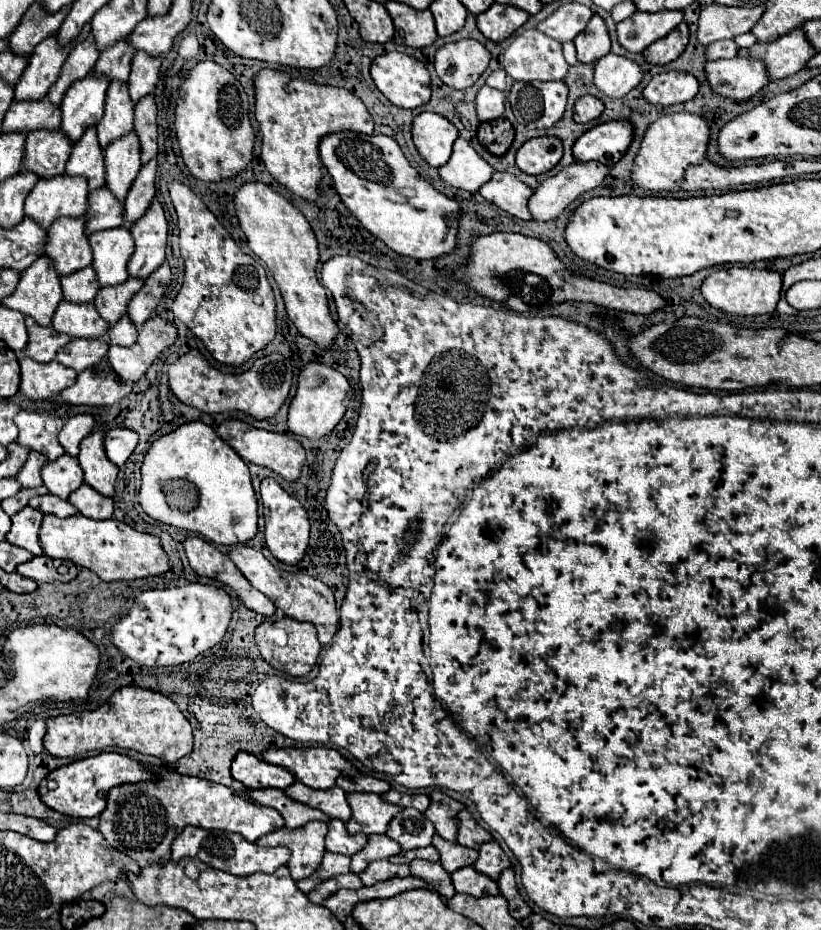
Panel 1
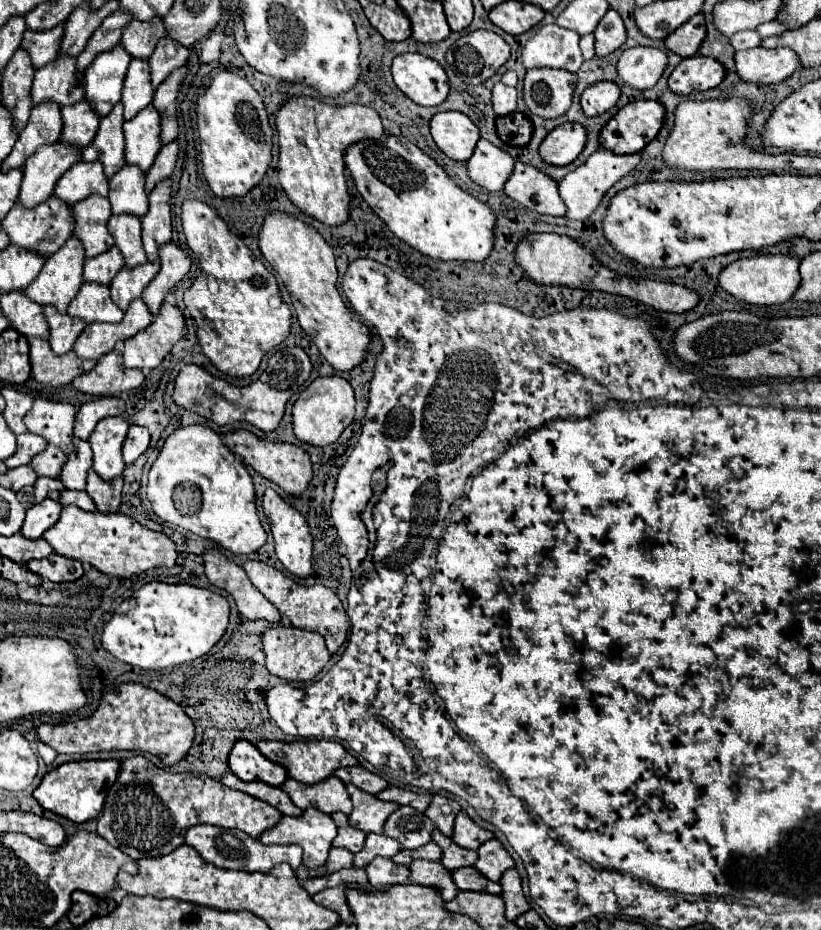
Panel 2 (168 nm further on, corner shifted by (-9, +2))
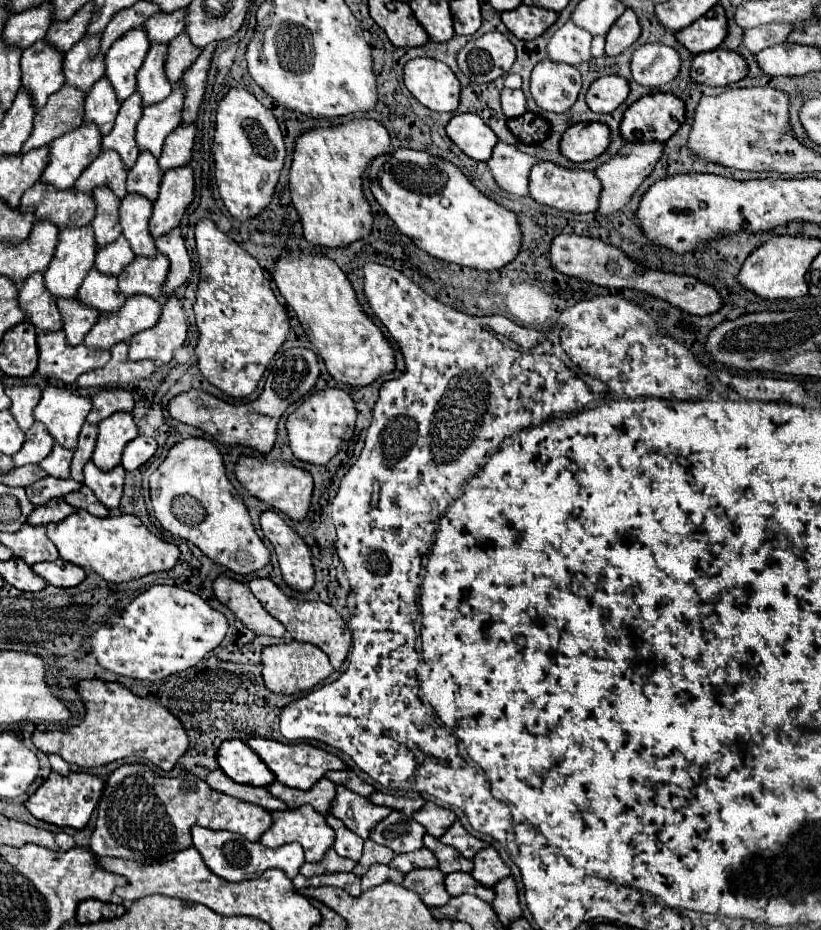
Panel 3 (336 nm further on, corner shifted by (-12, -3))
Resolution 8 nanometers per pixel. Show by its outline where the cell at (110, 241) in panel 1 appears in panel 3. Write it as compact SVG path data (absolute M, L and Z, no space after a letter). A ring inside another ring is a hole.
M128 194L120 206L122 234L128 238L136 256L154 258L158 254L154 238L150 238L148 220L152 214L152 202L140 194Z

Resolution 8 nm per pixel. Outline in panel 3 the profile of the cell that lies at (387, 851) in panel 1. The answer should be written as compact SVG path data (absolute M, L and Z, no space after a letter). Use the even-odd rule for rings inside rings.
M364 840L364 854L352 872L356 876L364 876L372 864L390 864L392 858L394 858L394 852L390 848L380 846L372 840Z

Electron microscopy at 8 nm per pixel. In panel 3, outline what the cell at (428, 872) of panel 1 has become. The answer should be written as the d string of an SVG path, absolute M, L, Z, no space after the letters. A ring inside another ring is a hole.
M438 868L412 870L404 876L402 886L408 890L414 890L428 908L444 906L450 900L448 892L444 888L444 874Z

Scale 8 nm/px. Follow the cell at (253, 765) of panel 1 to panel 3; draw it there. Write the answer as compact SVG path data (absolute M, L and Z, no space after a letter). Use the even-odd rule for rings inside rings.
M224 740L216 752L216 760L220 770L234 782L252 786L268 786L274 782L274 774L242 740Z

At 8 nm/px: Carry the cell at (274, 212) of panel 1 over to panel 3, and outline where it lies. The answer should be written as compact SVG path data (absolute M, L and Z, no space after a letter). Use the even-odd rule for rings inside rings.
M300 254L280 258L274 268L274 282L286 304L296 312L308 340L318 348L328 374L348 386L370 386L384 374L394 372L394 350L382 330L362 310L354 288L344 272L326 256Z

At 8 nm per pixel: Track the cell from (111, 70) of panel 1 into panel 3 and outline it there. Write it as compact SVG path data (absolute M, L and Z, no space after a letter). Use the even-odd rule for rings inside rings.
M174 10L170 14L154 14L152 18L146 20L146 32L148 32L148 38L150 42L170 42L174 40L178 34L184 32L184 18L186 18L186 10Z

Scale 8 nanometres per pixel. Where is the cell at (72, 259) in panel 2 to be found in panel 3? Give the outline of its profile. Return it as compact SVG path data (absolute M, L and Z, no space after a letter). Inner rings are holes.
M88 226L60 230L54 258L44 272L46 288L56 298L74 298L86 272L94 266L98 244Z

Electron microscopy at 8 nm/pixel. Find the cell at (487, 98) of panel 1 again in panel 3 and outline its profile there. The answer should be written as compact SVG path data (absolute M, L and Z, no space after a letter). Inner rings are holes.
M502 90L502 110L506 118L516 118L526 112L526 96L522 90Z

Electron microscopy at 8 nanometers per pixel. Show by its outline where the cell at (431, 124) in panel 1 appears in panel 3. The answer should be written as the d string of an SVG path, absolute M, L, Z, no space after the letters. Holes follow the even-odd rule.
M456 114L448 122L446 132L452 142L474 160L488 160L498 144L498 136L476 114Z

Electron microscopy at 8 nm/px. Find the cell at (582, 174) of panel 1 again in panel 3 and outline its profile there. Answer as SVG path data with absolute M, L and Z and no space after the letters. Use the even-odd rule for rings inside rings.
M626 142L612 160L602 164L596 170L596 176L602 180L602 196L600 196L598 214L612 214L624 208L634 196L634 192L640 188L644 178L650 176L656 162L662 158L662 152L664 152L664 144L660 142Z

